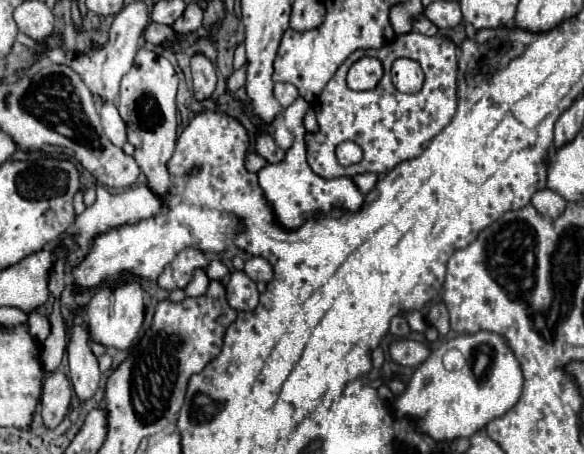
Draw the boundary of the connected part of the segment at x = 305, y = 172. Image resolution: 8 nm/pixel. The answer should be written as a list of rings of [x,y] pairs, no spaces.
[[[298,98],[296,102],[292,102],[288,108],[284,108],[284,126],[296,136],[292,148],[286,152],[284,160],[278,164],[268,164],[258,172],[258,180],[260,180],[260,188],[264,192],[264,198],[268,200],[268,204],[272,206],[272,212],[276,216],[276,220],[282,218],[282,212],[294,208],[300,216],[308,214],[308,212],[328,212],[332,208],[346,208],[346,210],[358,210],[364,202],[364,194],[358,190],[358,186],[354,184],[352,178],[332,178],[332,180],[324,180],[318,174],[314,174],[306,162],[306,146],[304,146],[304,124],[302,118],[306,114],[306,110],[310,108],[310,104],[304,98]]]

